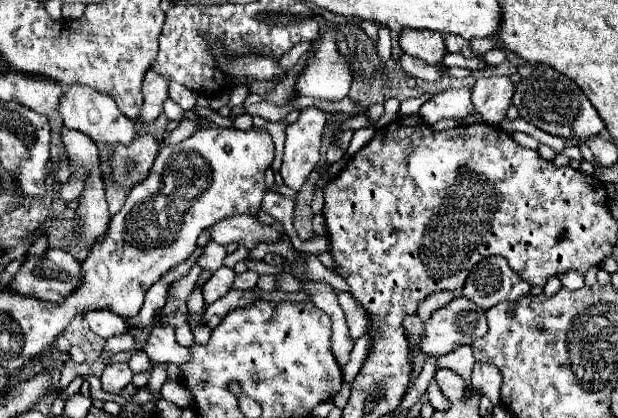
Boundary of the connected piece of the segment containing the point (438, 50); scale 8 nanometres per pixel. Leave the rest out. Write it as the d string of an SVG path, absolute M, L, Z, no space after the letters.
M404 28L398 42L400 42L400 48L404 54L420 58L428 64L440 64L444 54L446 54L444 38L438 32Z

